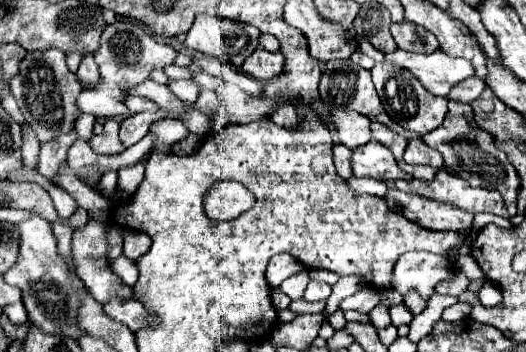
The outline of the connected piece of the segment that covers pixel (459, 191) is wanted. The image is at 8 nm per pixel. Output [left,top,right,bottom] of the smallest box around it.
[409,170,509,218]

